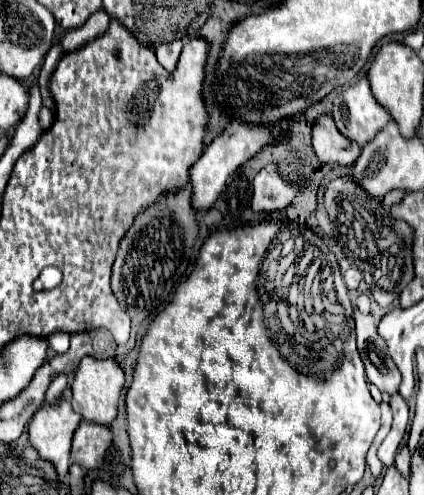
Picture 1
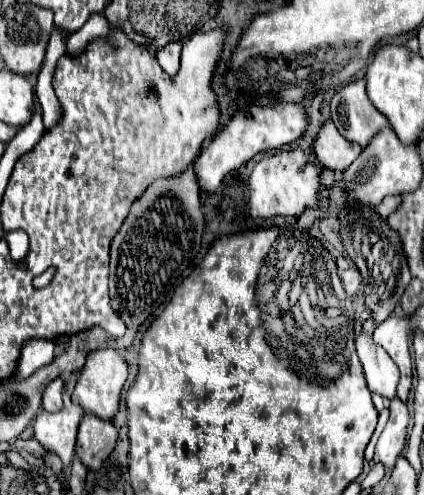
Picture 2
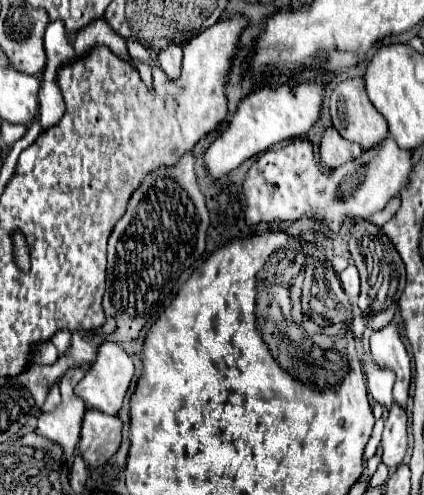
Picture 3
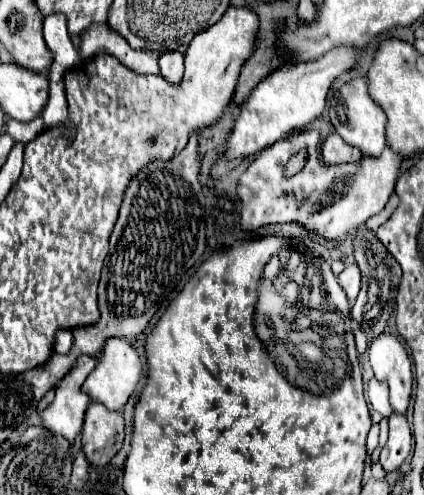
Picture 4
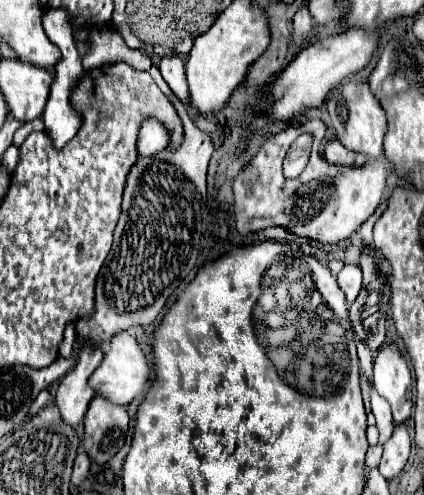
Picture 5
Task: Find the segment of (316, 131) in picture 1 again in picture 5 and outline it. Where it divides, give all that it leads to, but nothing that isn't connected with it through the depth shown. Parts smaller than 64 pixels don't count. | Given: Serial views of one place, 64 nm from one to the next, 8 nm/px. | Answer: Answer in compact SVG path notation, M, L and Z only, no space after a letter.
M336 138L326 142L324 158L330 164L344 164L344 166L362 166L366 162L366 156L360 156L358 152L344 148L344 144L340 144L340 140L336 140Z

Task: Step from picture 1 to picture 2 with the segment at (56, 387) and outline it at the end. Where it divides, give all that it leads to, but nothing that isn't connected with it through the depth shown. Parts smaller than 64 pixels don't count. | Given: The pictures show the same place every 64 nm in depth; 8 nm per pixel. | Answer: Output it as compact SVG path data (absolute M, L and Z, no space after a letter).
M56 378L48 384L48 388L44 390L44 400L42 400L42 406L44 410L60 410L62 406L62 390L64 390L64 382L62 378Z

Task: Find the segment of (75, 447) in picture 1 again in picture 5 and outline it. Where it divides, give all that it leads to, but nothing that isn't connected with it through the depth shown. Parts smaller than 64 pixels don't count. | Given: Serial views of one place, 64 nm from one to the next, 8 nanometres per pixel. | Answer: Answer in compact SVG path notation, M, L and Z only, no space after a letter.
M96 396L84 416L82 446L90 460L106 464L126 442L128 412L124 406L114 406L102 396Z

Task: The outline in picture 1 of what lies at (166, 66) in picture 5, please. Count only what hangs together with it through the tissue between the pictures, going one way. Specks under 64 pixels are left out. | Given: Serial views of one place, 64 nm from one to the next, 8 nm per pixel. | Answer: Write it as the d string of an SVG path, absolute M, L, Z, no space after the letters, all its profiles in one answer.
M174 40L174 42L166 42L166 44L160 44L156 48L156 56L160 60L160 64L172 72L176 68L176 62L178 62L178 56L182 52L182 42L180 40Z

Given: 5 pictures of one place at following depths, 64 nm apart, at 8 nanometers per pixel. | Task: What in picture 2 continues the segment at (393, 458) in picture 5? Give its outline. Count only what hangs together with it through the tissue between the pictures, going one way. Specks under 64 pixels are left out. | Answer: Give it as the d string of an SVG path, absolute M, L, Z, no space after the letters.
M394 398L390 402L390 420L388 420L388 424L378 440L378 446L376 446L376 456L388 470L394 468L396 458L404 450L406 430L408 430L408 408L404 402Z

